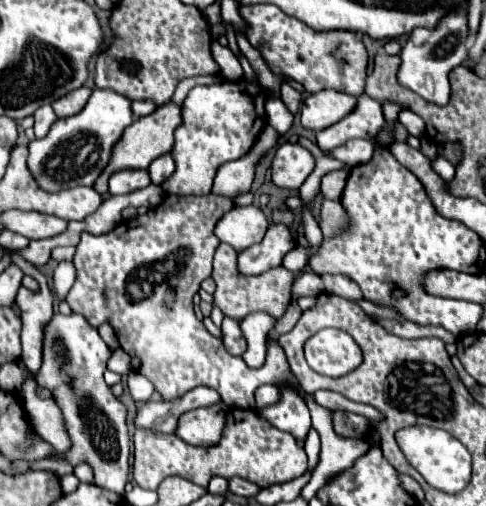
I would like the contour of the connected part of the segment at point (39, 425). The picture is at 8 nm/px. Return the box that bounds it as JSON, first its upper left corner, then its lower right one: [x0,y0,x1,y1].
[19,378,71,454]

